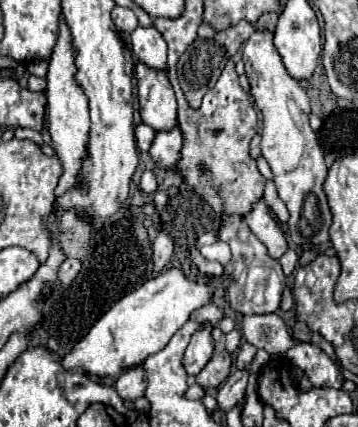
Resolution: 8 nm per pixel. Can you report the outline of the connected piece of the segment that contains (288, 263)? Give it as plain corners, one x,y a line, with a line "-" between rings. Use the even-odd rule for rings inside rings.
289,248
289,250
283,254
283,258
279,260
281,266
283,266
283,272
285,272
287,276
293,274
293,270
295,270
295,266
297,266
297,260
299,260
299,256
297,256
297,252
295,252
293,248

